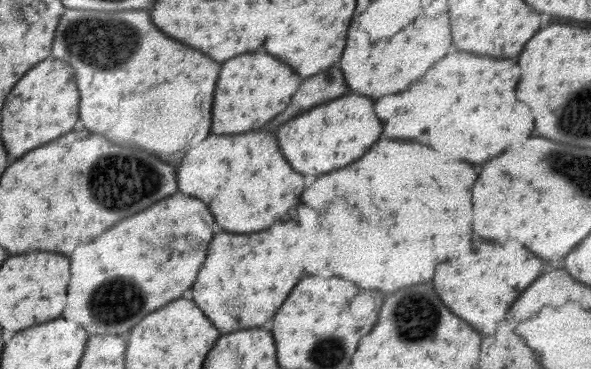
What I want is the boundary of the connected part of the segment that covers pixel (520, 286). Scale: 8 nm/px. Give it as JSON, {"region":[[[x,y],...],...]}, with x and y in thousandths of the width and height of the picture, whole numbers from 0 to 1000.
{"region":[[[799,648],[795,664],[792,724],[785,745],[778,745],[788,756],[772,756],[772,729],[758,724],[751,740],[745,734],[738,745],[734,772],[751,821],[758,821],[758,832],[765,832],[765,843],[772,843],[778,864],[792,864],[792,875],[799,875],[799,886],[812,897],[812,940],[819,940],[819,913],[832,902],[853,908],[860,897],[871,908],[868,894],[873,881],[866,881],[866,854],[860,854],[860,843],[866,843],[866,827],[873,821],[873,810],[880,810],[880,794],[917,740],[920,713],[897,680],[880,669],[880,659],[873,653],[843,664],[816,648]]]}

